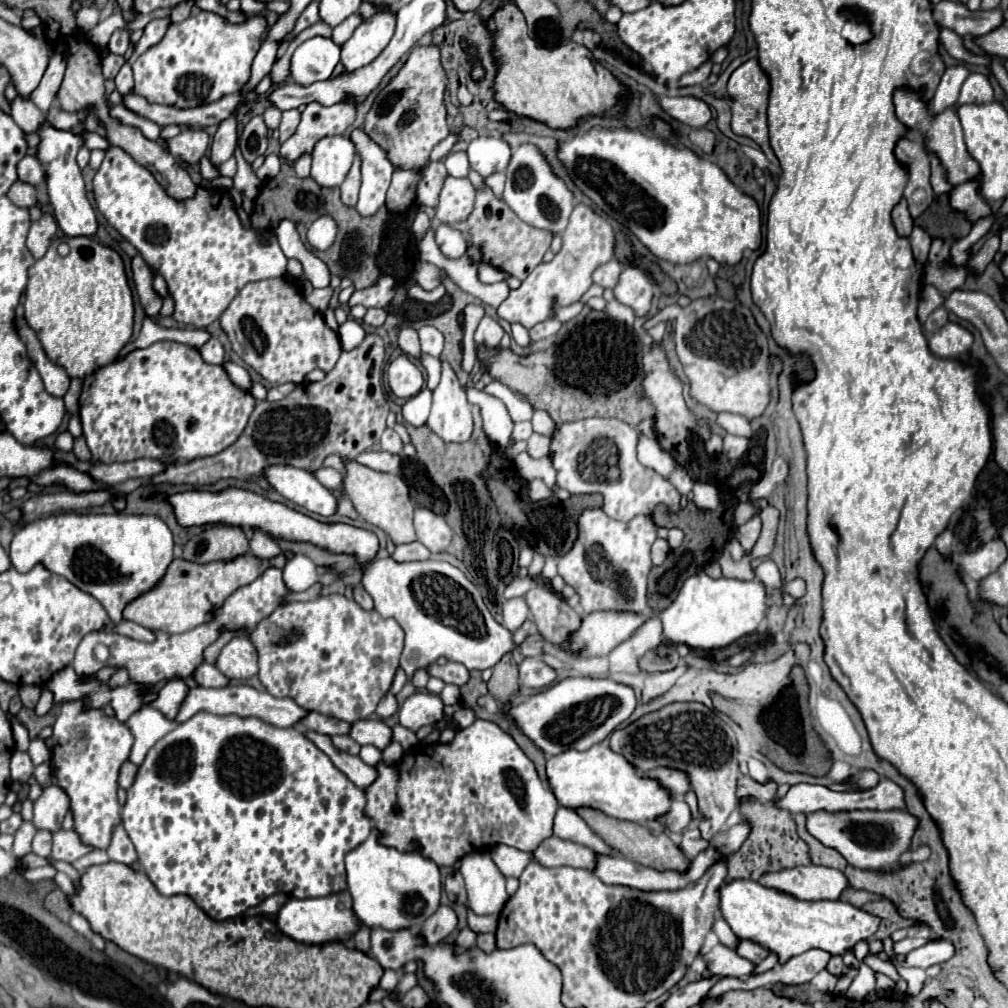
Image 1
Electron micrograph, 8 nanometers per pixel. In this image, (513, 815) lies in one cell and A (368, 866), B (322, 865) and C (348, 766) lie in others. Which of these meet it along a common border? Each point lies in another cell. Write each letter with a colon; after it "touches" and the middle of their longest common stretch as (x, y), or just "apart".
A: touches (407, 849)
B: touches (364, 810)
C: touches (375, 779)

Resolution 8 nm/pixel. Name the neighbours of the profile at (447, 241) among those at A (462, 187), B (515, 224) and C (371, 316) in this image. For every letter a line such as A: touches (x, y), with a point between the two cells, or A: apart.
A: touches (441, 223)
B: touches (460, 231)
C: apart

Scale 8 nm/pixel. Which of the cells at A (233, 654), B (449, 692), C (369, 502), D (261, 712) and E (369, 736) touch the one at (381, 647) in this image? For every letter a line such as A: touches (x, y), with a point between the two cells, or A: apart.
A: touches (256, 651)
B: apart
C: apart
D: touches (285, 697)
E: touches (362, 719)

